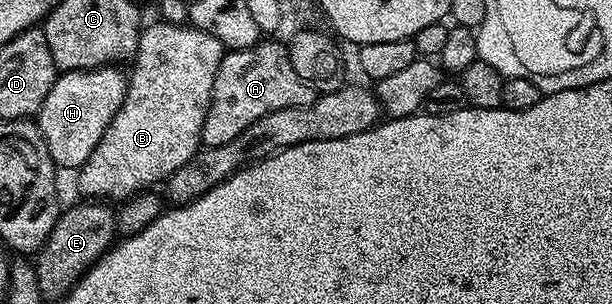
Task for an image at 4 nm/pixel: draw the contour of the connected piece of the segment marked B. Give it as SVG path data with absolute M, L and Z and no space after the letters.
M156 20L149 26L138 35L138 53L132 59L134 71L128 74L124 104L112 116L100 144L92 148L92 156L77 171L78 186L87 199L130 198L161 178L169 179L200 149L204 116L224 48L216 36L189 24Z

